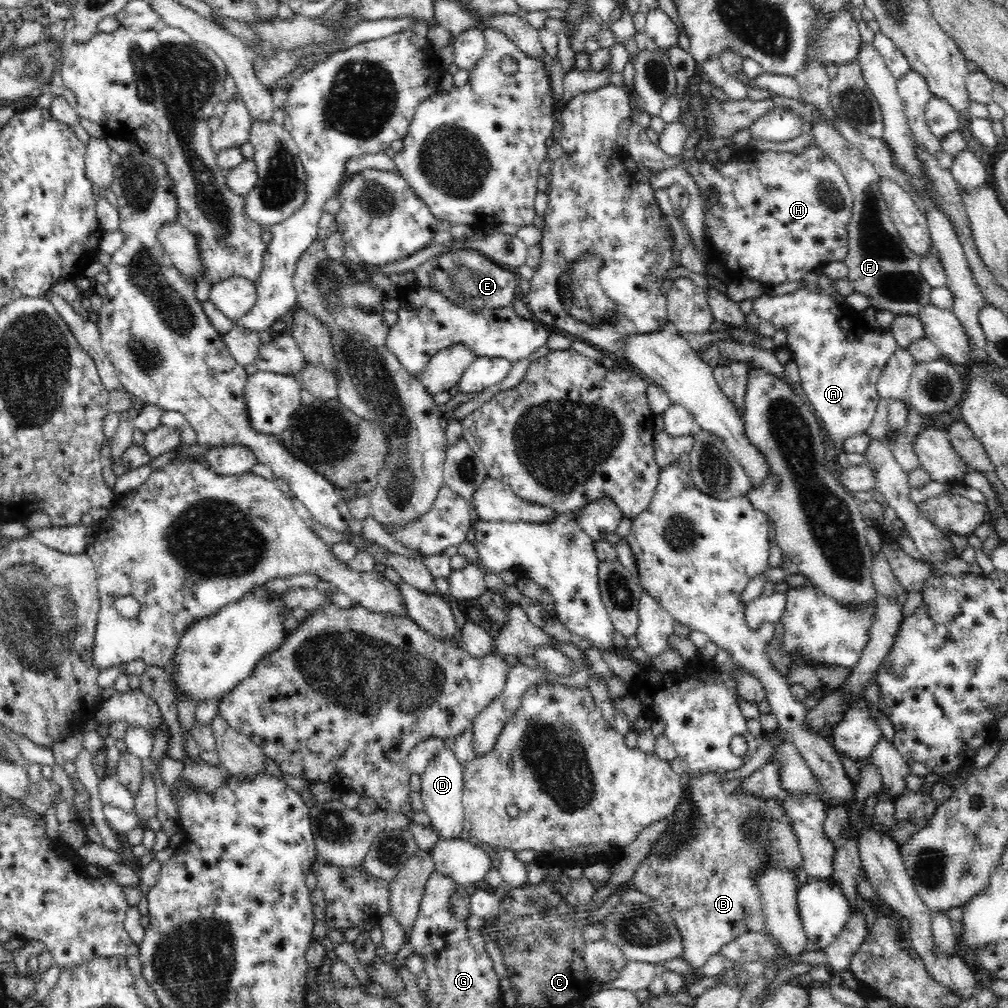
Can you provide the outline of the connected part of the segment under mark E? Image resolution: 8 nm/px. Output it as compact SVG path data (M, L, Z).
M472 249L452 250L440 253L420 264L415 274L416 286L442 289L450 299L466 303L472 307L499 309L513 304L516 296L522 295L514 273L484 257L480 251Z

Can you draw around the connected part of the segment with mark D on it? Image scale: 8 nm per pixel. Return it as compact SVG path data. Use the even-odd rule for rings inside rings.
M452 738L444 739L446 747L440 749L428 761L425 771L421 774L421 798L424 804L424 811L431 819L431 824L428 825L437 834L439 839L455 839L465 836L464 833L464 807L462 804L462 797L464 792L463 787L463 770L465 767L458 761L454 749L455 740Z

